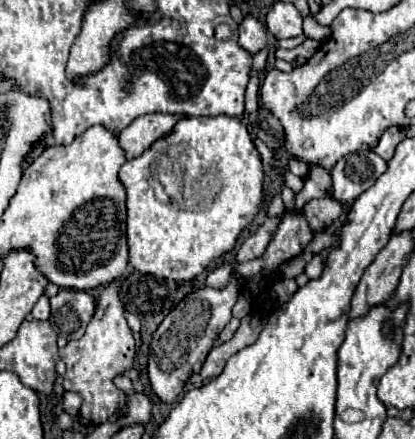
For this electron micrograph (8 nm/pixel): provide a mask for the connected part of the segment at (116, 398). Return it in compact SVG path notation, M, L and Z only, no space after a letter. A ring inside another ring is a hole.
M117 277L111 283L103 285L95 301L95 315L89 321L85 335L77 341L69 341L61 349L61 361L67 365L67 371L63 375L65 391L77 391L83 397L79 413L99 423L105 423L123 405L125 395L113 385L113 377L117 377L123 369L129 369L135 359L135 339L127 325L125 303L121 299L123 283L125 277Z

